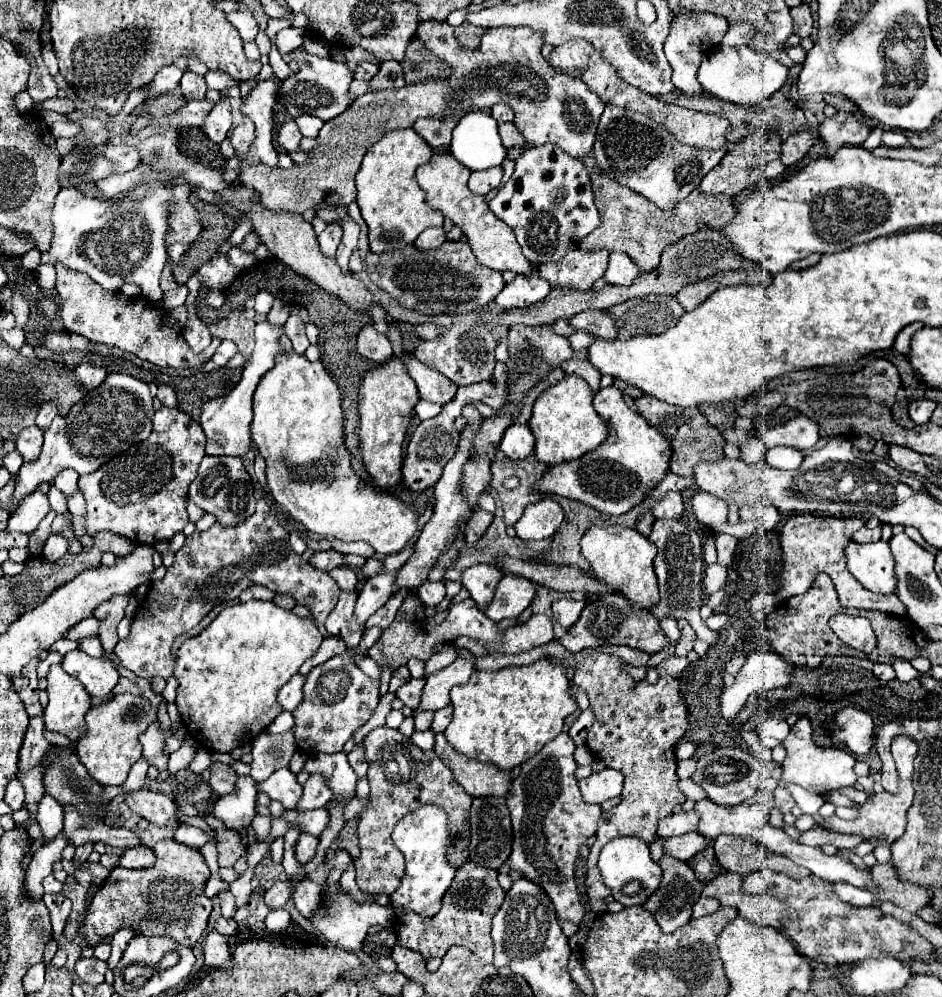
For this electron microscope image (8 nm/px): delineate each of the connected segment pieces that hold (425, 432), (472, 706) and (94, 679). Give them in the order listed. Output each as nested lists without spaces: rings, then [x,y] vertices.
[[[498,363],[494,373],[492,373],[492,379],[488,383],[476,383],[476,385],[470,385],[470,387],[458,387],[458,393],[456,397],[444,405],[442,413],[432,417],[432,419],[426,419],[422,421],[416,431],[414,431],[414,437],[410,439],[408,443],[408,449],[406,449],[406,459],[404,459],[404,467],[402,467],[402,473],[404,473],[404,485],[410,489],[410,491],[426,491],[428,487],[432,487],[440,477],[442,477],[442,471],[444,471],[444,465],[452,459],[456,447],[458,447],[458,439],[460,439],[460,433],[454,429],[454,419],[460,415],[462,407],[470,401],[476,401],[480,397],[484,397],[484,403],[490,405],[492,409],[498,409],[504,405],[504,393],[506,393],[506,365],[504,363]]]
[[[538,659],[524,667],[474,671],[470,681],[450,691],[454,719],[444,731],[456,751],[510,771],[534,757],[562,731],[564,717],[578,709],[572,699],[566,667],[558,659]]]
[[[76,649],[64,655],[62,667],[68,675],[78,679],[92,697],[108,697],[118,683],[118,671],[106,657],[94,659],[84,651]]]

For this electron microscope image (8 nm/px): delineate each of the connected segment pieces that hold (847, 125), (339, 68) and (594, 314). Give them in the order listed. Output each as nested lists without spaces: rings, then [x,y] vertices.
[[[838,111],[834,117],[828,117],[820,127],[820,137],[826,145],[826,157],[834,157],[834,153],[844,147],[844,145],[860,145],[868,135],[870,129],[862,123],[852,113]]]
[[[306,55],[306,61],[300,65],[300,71],[282,81],[282,87],[278,91],[278,101],[290,117],[308,113],[320,117],[322,121],[328,121],[338,117],[342,111],[350,107],[352,103],[348,97],[350,81],[352,81],[350,69],[344,63],[336,63],[328,57],[322,59],[316,55]]]
[[[584,311],[576,317],[572,317],[570,325],[576,331],[586,331],[586,333],[592,333],[592,335],[606,339],[606,341],[616,339],[616,333],[618,333],[616,323],[610,321],[610,317],[604,311]]]

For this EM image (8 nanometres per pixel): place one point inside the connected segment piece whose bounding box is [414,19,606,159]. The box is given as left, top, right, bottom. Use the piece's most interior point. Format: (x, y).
(550, 107)

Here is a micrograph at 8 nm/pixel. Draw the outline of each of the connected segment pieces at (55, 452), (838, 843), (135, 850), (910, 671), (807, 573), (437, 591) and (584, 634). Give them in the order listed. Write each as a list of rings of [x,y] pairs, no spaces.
[[[108,375],[100,387],[88,391],[84,399],[72,405],[68,415],[58,415],[44,431],[40,457],[32,463],[24,463],[16,477],[16,491],[8,513],[14,513],[20,501],[34,493],[40,483],[54,481],[62,469],[74,469],[78,475],[94,473],[100,465],[126,451],[130,445],[144,441],[152,431],[152,413],[152,395],[146,383],[130,375]]]
[[[812,827],[810,831],[800,835],[800,841],[806,845],[814,845],[814,847],[822,847],[826,843],[834,845],[834,847],[856,847],[862,839],[860,837],[852,837],[852,835],[840,835],[836,831],[828,831],[824,827]]]
[[[130,847],[124,851],[124,855],[120,857],[120,867],[128,867],[128,869],[148,869],[152,867],[156,861],[154,851],[150,847]]]
[[[894,661],[892,667],[894,667],[894,671],[896,671],[896,679],[898,679],[898,681],[908,683],[908,681],[912,681],[912,679],[918,677],[918,671],[916,671],[908,661]]]
[[[810,513],[790,517],[780,531],[784,569],[780,571],[780,581],[778,581],[780,587],[776,595],[780,599],[790,599],[794,595],[800,595],[812,587],[812,583],[820,573],[826,573],[834,581],[840,601],[898,601],[896,595],[878,595],[864,589],[862,583],[858,583],[858,579],[846,567],[844,549],[852,539],[852,533],[862,529],[864,523],[866,521],[862,517],[814,517]]]
[[[436,581],[436,583],[422,583],[418,587],[418,597],[420,601],[426,605],[426,607],[436,607],[444,597],[446,597],[446,591],[444,591],[444,583],[442,581]]]
[[[610,593],[610,595],[602,595],[596,601],[586,603],[578,621],[564,633],[564,637],[558,639],[558,643],[572,653],[578,653],[586,647],[598,647],[598,645],[628,645],[652,655],[664,649],[670,641],[660,629],[658,619],[650,611],[634,611],[630,609],[628,601],[622,595]]]

